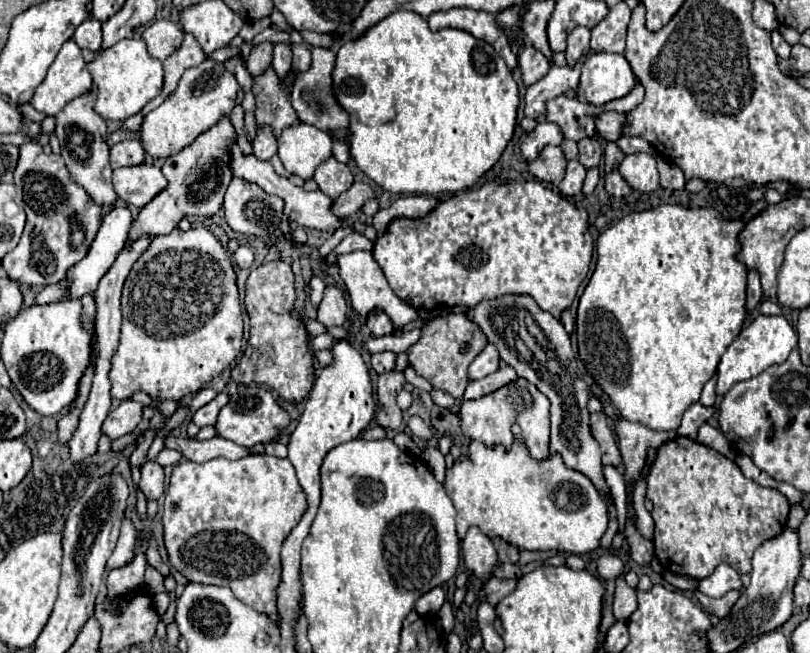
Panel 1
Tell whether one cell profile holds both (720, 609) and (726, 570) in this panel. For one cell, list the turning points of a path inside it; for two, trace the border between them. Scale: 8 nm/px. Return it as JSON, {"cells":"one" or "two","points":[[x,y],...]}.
{"cells":"two","points":[[697,588],[704,595],[713,598],[723,597],[731,590],[741,590]]}

